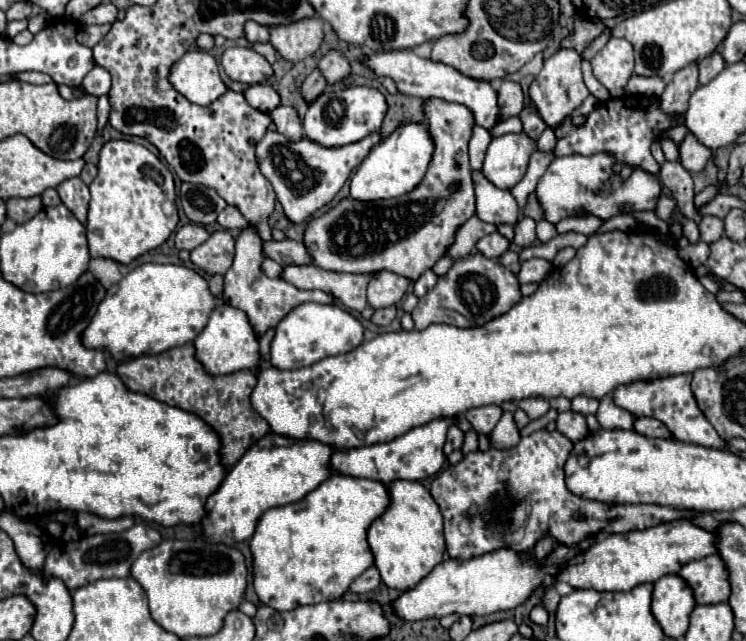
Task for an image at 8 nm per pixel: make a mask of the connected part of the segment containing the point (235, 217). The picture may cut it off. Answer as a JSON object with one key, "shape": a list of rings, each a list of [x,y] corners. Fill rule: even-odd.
{"shape":[[[230,205],[218,215],[218,223],[224,229],[246,229],[248,227],[248,221],[244,221],[242,213],[236,207],[230,207]]]}

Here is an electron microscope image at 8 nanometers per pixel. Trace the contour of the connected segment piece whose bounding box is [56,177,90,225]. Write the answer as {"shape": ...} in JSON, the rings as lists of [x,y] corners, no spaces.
{"shape":[[[74,177],[74,179],[68,179],[62,185],[58,185],[56,191],[58,191],[62,203],[66,205],[66,209],[72,211],[72,215],[84,225],[86,213],[88,213],[88,203],[90,203],[88,185],[84,185],[80,177]]]}

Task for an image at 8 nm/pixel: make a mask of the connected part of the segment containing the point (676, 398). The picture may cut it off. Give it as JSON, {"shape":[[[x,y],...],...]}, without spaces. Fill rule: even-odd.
{"shape":[[[690,373],[684,375],[674,375],[666,379],[652,379],[652,381],[636,381],[630,385],[620,385],[614,393],[612,399],[618,407],[630,411],[634,417],[654,417],[662,421],[674,439],[686,441],[686,443],[696,443],[702,447],[714,447],[714,449],[724,449],[726,441],[716,433],[716,429],[708,423],[708,419],[702,415],[702,411],[696,405],[696,399],[690,389]]]}

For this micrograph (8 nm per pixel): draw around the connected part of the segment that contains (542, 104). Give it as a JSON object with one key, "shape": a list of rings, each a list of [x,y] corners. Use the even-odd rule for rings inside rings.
{"shape":[[[560,49],[556,55],[548,57],[544,61],[542,71],[536,75],[528,89],[528,97],[534,103],[536,111],[540,113],[542,121],[550,127],[556,129],[556,125],[564,123],[564,117],[572,115],[576,107],[582,105],[582,101],[588,97],[588,89],[582,81],[582,71],[580,71],[580,55],[576,49]]]}

